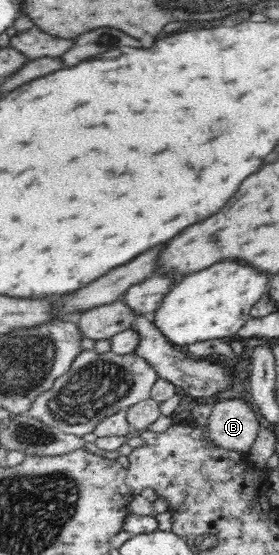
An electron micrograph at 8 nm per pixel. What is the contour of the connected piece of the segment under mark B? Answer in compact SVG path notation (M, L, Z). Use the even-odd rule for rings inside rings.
M245 398L218 401L208 417L208 436L213 445L246 454L256 441L260 421Z

